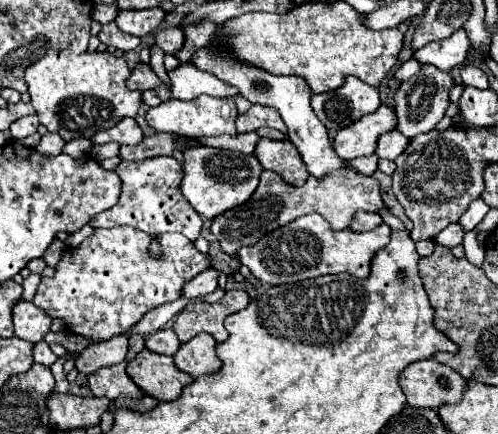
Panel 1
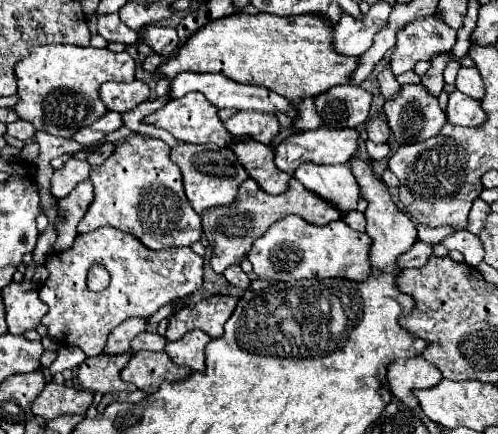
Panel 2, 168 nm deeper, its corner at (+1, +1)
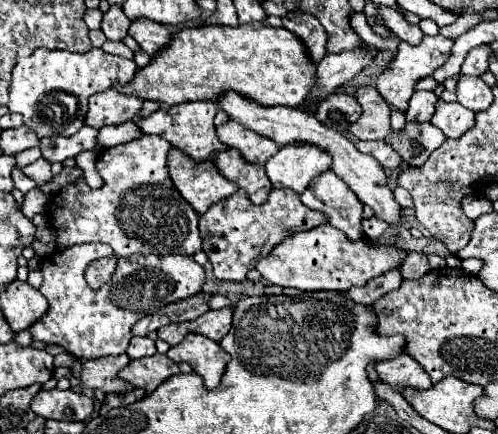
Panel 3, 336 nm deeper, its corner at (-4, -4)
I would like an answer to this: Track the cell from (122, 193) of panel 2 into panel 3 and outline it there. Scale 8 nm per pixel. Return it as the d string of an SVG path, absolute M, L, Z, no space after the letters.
M141 135L135 141L115 145L111 149L101 151L97 157L97 171L103 179L101 189L91 189L83 177L73 183L67 183L59 195L51 199L47 207L47 221L53 225L57 233L57 243L61 247L73 247L83 243L107 243L113 249L115 257L129 257L129 255L195 255L201 251L201 237L199 237L199 215L189 207L189 203L175 191L171 177L167 175L167 151L171 145L157 135Z

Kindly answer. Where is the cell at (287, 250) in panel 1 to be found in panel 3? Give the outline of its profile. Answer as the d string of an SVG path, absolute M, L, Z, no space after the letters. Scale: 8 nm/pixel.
M319 225L311 231L303 231L283 239L267 257L257 263L263 279L271 285L295 287L299 291L347 291L351 287L363 287L369 279L399 267L407 257L407 251L391 245L371 245L365 239L351 243L343 237L343 231L335 231L331 225Z

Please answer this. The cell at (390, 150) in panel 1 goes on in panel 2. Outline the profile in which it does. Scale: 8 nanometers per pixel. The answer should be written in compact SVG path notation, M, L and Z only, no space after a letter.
M380 116L380 118L374 118L372 122L368 122L368 124L366 124L366 132L368 132L368 138L370 138L374 144L386 144L386 142L388 142L388 136L390 136L386 118Z

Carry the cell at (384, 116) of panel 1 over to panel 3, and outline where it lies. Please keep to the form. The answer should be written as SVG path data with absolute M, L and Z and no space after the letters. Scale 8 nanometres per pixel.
M303 143L281 147L265 163L265 171L273 187L291 189L299 195L307 189L311 179L315 179L329 167L331 167L331 157L325 151Z

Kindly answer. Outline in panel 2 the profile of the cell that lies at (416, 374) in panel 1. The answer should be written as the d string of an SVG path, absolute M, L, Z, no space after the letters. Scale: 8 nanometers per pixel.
M414 356L410 360L398 360L392 362L392 366L388 368L388 386L390 392L408 408L420 408L418 398L414 396L414 390L418 388L432 388L442 380L440 370L426 362L420 356Z

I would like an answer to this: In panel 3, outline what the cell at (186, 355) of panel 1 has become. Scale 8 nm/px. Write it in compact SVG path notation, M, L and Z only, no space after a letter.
M189 333L179 345L171 347L167 355L177 363L189 363L207 389L215 389L219 385L225 365L229 363L229 353L225 353L219 343L197 333Z

